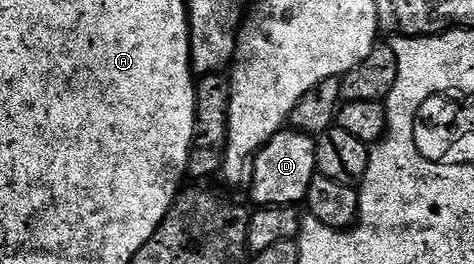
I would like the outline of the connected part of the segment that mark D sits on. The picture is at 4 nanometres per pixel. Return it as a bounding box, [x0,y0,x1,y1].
[249,130,317,208]

